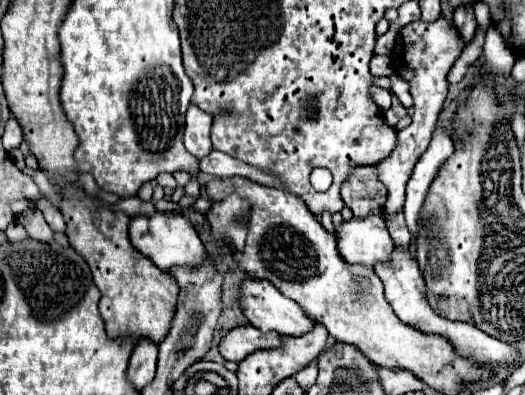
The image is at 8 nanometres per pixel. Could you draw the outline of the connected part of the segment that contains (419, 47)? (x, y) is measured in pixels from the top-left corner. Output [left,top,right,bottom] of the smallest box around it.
[377,17,463,221]

